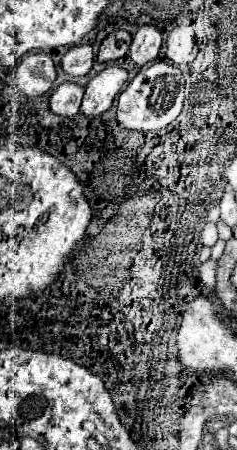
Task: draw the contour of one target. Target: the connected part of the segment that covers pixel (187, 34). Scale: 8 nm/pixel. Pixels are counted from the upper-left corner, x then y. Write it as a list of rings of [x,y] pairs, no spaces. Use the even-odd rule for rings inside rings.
[[[176,26],[166,38],[166,56],[170,62],[182,66],[196,58],[198,46],[194,40],[192,26]]]

